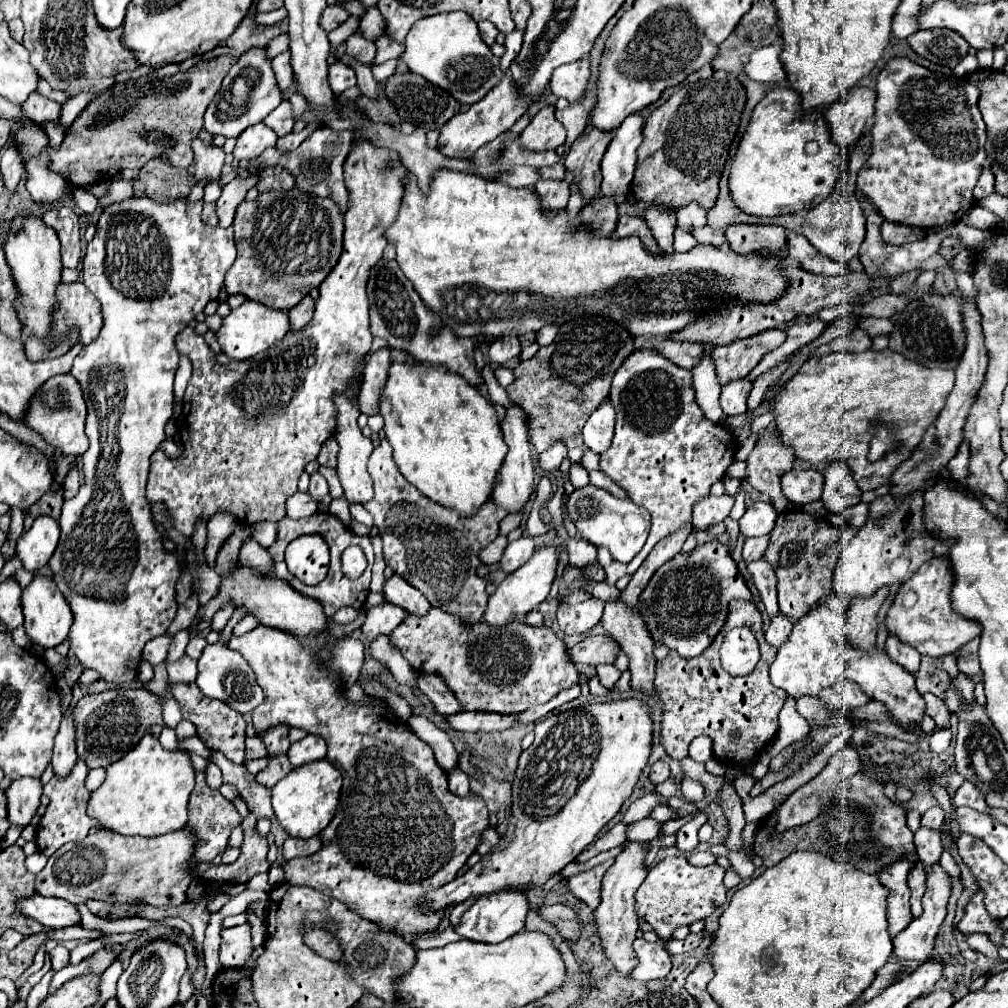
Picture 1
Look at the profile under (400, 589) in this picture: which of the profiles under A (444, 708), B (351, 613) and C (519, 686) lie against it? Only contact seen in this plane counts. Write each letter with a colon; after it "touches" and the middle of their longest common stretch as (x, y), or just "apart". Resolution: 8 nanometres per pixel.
A: apart
B: apart
C: touches (419, 614)

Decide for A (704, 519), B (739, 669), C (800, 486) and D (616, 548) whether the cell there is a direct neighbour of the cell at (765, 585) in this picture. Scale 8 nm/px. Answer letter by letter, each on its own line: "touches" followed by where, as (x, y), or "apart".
A: apart
B: apart
C: apart
D: apart

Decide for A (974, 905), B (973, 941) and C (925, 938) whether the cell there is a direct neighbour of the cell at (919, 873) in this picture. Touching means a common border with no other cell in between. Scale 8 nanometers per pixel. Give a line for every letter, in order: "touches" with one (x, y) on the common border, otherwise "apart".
A: apart
B: apart
C: touches (922, 897)

